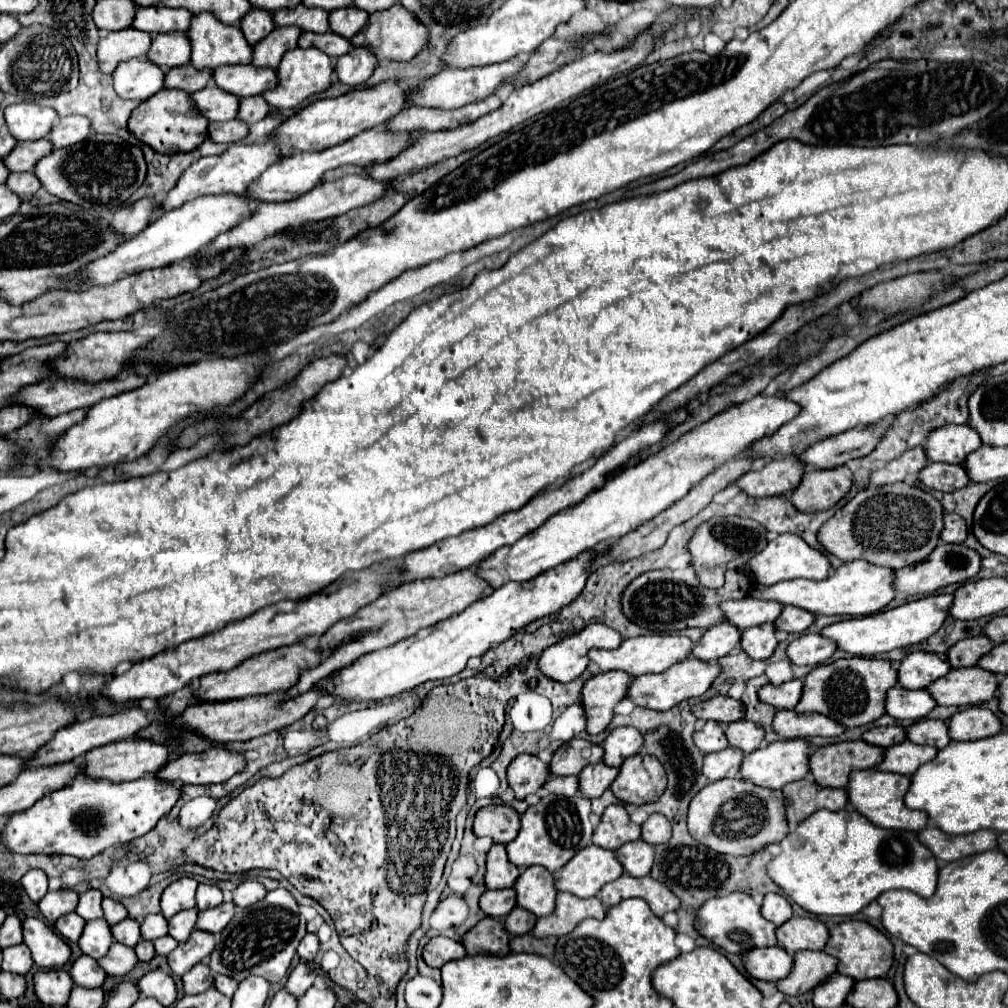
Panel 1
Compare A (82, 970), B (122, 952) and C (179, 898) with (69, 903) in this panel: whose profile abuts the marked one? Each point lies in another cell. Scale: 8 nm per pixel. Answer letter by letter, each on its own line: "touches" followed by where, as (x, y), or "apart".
A: apart
B: apart
C: apart

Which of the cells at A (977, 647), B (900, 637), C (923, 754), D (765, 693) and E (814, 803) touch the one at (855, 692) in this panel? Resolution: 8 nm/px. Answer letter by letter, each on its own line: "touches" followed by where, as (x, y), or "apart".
A: apart
B: touches (867, 656)
C: apart
D: touches (800, 696)
E: apart

